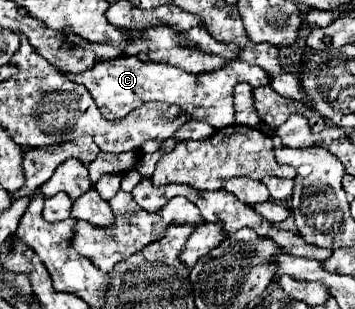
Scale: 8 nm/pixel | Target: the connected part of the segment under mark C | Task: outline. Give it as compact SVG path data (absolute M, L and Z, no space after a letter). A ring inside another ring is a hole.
M114 57L108 61L96 61L96 65L80 75L66 75L72 83L84 85L94 97L98 109L108 119L122 119L142 103L160 101L180 105L188 115L196 119L206 119L214 129L224 129L235 124L234 87L236 83L248 83L254 89L270 85L268 73L262 67L248 65L240 59L226 61L220 69L208 73L188 73L184 69L140 61L138 57Z

